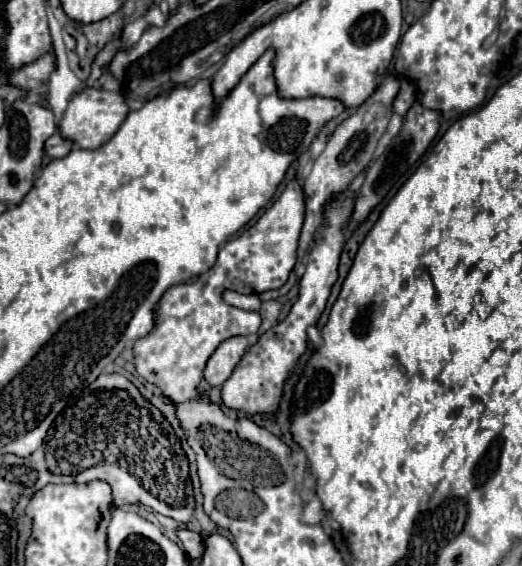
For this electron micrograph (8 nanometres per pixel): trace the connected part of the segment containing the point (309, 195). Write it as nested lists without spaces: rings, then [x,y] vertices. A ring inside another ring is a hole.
[[[387,76],[383,80],[383,84],[375,90],[373,96],[369,96],[369,100],[365,100],[365,104],[361,104],[357,108],[355,114],[351,114],[347,120],[343,120],[333,136],[329,138],[325,150],[321,152],[321,156],[315,160],[313,164],[313,170],[311,174],[307,176],[307,180],[303,182],[303,190],[305,190],[305,218],[299,237],[299,246],[301,246],[301,252],[305,252],[309,248],[310,242],[317,228],[321,225],[323,220],[323,204],[337,196],[339,192],[343,192],[351,180],[369,164],[373,152],[375,152],[375,146],[381,138],[381,134],[385,132],[387,128],[387,122],[389,122],[389,116],[393,114],[393,98],[395,94],[399,92],[399,78],[397,76]],[[377,104],[379,104],[379,126],[377,126]]]

